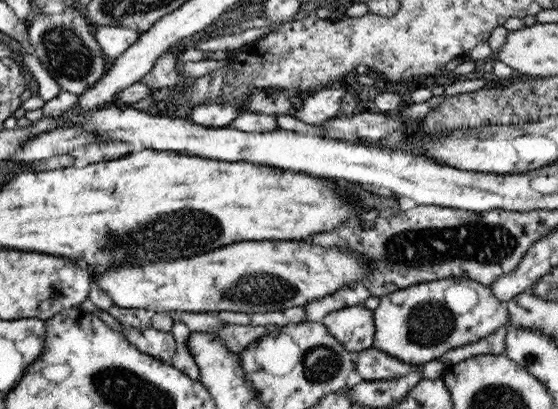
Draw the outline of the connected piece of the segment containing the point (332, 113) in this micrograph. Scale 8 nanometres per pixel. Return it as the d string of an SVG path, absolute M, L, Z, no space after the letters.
M337 86L323 87L313 95L306 97L300 109L296 109L291 117L303 121L307 125L317 127L328 118L334 118L341 114L339 105L345 89Z

